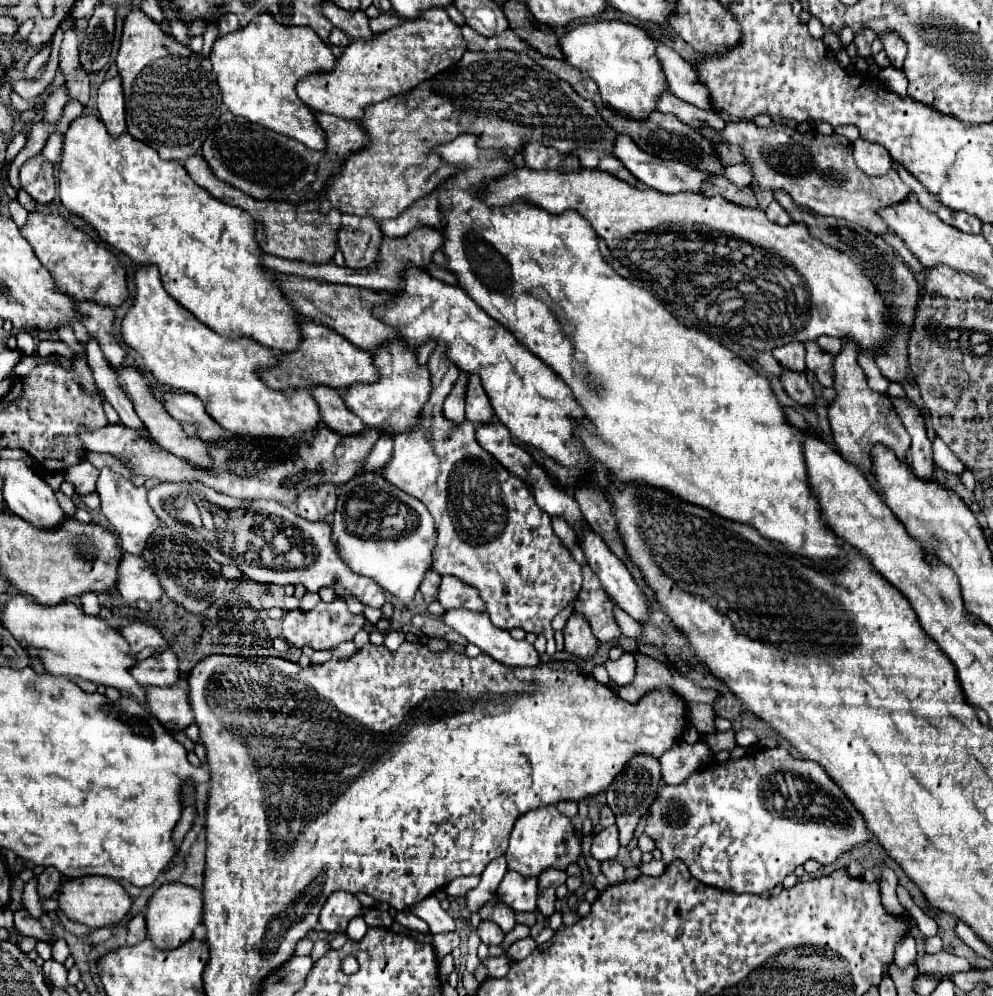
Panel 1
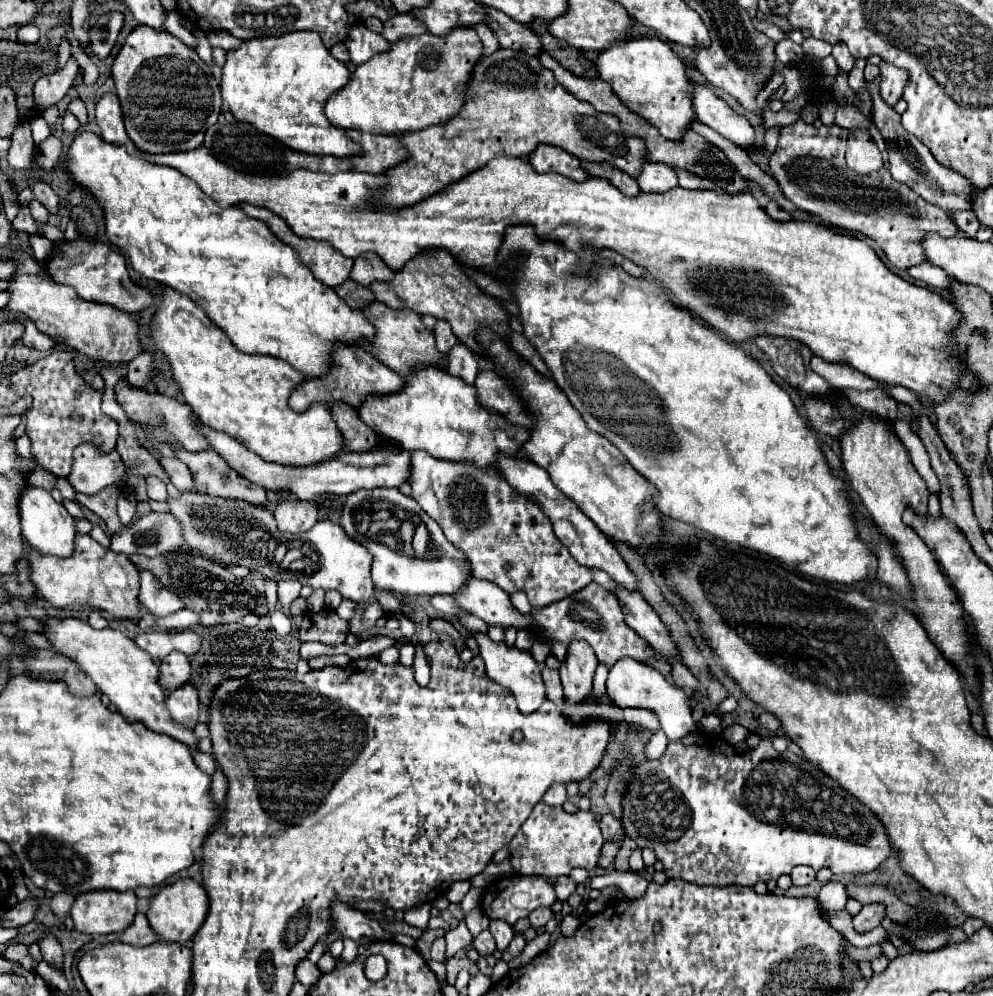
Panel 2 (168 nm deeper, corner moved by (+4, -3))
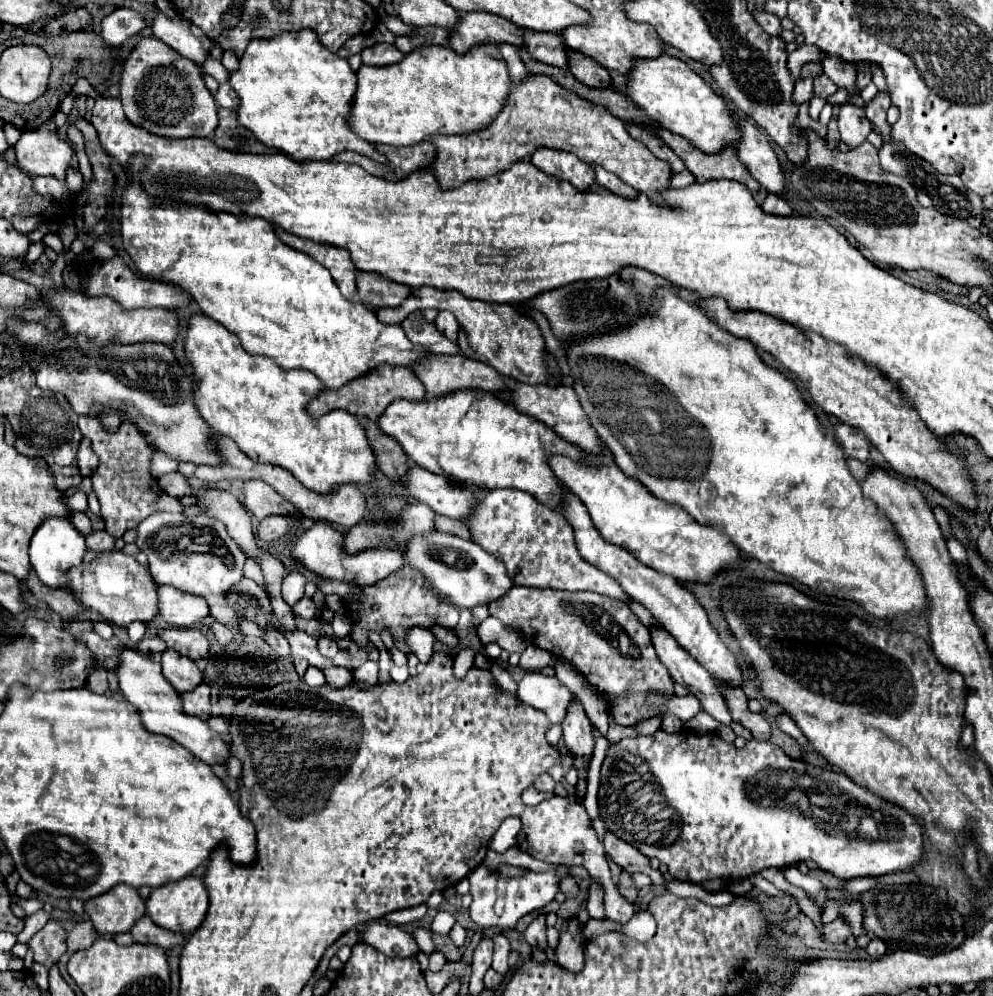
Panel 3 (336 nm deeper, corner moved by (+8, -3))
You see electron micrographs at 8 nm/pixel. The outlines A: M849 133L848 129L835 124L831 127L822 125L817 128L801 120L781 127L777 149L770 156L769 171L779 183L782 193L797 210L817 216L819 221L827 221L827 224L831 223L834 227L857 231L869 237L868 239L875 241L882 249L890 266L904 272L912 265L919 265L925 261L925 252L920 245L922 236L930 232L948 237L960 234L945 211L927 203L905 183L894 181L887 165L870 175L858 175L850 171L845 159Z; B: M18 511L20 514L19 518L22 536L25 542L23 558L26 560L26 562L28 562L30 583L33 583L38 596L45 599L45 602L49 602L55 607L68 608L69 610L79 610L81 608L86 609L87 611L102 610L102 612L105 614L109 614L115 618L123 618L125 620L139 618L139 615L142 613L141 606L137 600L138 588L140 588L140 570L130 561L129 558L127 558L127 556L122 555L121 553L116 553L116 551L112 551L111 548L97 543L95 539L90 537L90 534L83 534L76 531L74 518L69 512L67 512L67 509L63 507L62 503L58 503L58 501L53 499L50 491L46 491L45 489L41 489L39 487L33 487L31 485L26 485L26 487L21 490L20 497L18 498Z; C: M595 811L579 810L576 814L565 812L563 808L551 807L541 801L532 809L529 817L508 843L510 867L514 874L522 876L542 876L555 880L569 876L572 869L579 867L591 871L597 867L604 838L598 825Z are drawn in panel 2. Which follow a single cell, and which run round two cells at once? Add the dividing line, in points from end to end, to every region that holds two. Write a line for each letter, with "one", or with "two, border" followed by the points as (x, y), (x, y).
A: one
B: two, border (77, 531), (73, 539), (73, 550), (68, 556), (45, 554), (25, 543)
C: one

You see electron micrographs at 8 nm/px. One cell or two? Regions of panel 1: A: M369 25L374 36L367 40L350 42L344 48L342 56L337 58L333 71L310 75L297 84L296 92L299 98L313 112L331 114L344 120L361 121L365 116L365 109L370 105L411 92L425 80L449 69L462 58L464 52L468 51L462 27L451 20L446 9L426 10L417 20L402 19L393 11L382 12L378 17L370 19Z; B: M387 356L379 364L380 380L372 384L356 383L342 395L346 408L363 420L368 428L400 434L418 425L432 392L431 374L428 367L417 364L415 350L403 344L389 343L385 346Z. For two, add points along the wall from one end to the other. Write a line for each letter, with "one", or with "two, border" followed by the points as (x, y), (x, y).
A: two, border (404, 19), (395, 27), (374, 34)
B: one

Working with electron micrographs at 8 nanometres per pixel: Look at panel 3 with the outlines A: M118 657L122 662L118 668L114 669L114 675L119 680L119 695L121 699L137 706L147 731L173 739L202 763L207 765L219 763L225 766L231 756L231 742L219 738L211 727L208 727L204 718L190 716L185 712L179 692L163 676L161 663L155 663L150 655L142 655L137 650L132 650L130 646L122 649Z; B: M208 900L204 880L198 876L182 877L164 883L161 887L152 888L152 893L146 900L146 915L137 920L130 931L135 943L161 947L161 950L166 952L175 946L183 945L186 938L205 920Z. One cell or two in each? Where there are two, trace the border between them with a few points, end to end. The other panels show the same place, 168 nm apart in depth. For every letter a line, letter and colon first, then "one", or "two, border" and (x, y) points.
A: one
B: two, border (146, 914), (157, 924), (169, 930), (179, 931), (187, 936)

